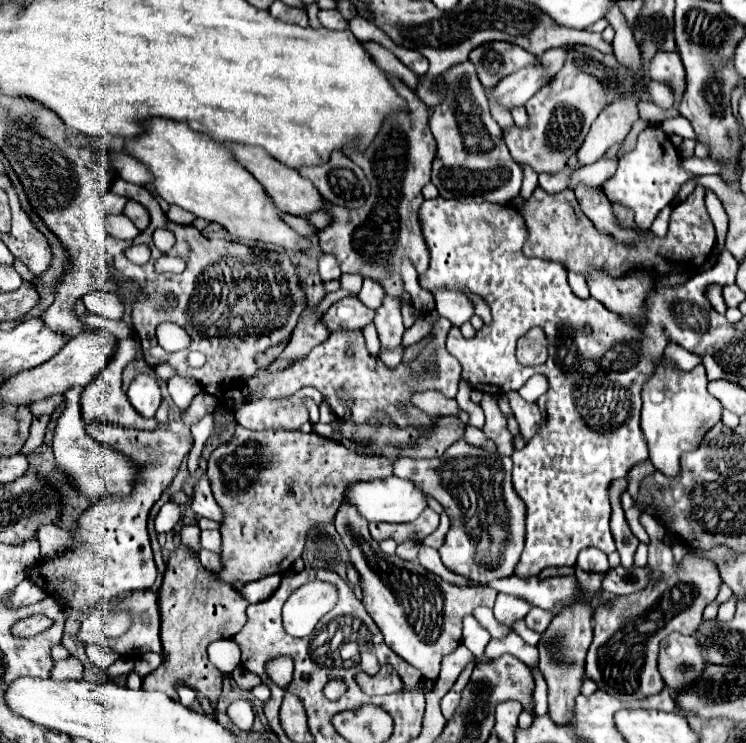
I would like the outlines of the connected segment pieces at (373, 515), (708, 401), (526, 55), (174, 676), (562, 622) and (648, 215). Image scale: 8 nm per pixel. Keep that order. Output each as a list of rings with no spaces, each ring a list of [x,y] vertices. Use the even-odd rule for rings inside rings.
[[[388,476],[388,478],[378,478],[372,482],[354,482],[350,484],[350,502],[358,506],[360,514],[368,522],[412,522],[416,520],[424,508],[428,506],[426,494],[420,486],[416,486],[408,478],[398,478],[398,476]]]
[[[658,362],[652,376],[642,388],[642,434],[648,444],[650,462],[668,478],[680,476],[680,458],[684,452],[696,450],[704,434],[720,422],[722,404],[706,390],[706,370],[698,364],[684,372],[670,362]]]
[[[508,42],[480,44],[468,54],[468,60],[476,66],[478,78],[484,88],[496,86],[504,76],[534,64],[538,58],[524,48]]]
[[[180,546],[168,562],[160,588],[160,636],[164,646],[164,660],[156,672],[142,678],[142,688],[160,690],[172,700],[178,700],[174,686],[180,682],[194,690],[200,690],[210,700],[218,698],[222,692],[222,672],[208,660],[206,648],[214,640],[236,636],[246,624],[248,606],[248,600],[244,600],[240,592],[230,584],[212,584],[212,588],[208,588],[208,570],[188,548]]]
[[[576,600],[564,608],[564,612],[556,614],[550,626],[544,630],[538,650],[540,650],[540,672],[548,684],[548,716],[554,724],[568,724],[572,720],[574,700],[580,694],[584,682],[584,658],[588,646],[592,642],[592,608],[588,600]]]
[[[650,126],[640,132],[636,148],[632,152],[624,154],[624,158],[620,158],[616,174],[610,180],[606,180],[600,188],[604,190],[604,194],[608,196],[610,202],[620,202],[620,204],[632,208],[636,224],[642,230],[648,230],[652,220],[656,218],[656,214],[664,206],[668,206],[674,200],[674,196],[678,194],[680,186],[690,180],[696,180],[696,176],[682,168],[682,160],[678,156],[676,146],[670,142],[670,138],[658,126]]]

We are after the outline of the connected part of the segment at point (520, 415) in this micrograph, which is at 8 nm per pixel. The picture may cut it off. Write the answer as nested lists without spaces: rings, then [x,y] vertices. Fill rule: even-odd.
[[[508,392],[508,400],[510,400],[510,408],[520,424],[520,434],[530,440],[538,428],[540,428],[540,410],[536,404],[526,402],[518,392]]]

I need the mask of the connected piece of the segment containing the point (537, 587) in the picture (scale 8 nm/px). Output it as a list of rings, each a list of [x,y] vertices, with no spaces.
[[[512,574],[508,578],[492,580],[492,584],[480,584],[474,580],[468,580],[468,586],[490,586],[496,592],[520,596],[544,610],[552,610],[556,602],[562,602],[562,606],[568,606],[578,596],[578,582],[574,576],[554,576],[544,580],[540,580],[538,576],[532,576],[524,580]]]

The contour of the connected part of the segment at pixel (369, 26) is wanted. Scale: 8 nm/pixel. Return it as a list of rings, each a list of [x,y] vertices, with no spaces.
[[[354,16],[348,24],[350,24],[350,30],[354,32],[354,36],[356,36],[360,42],[370,42],[370,40],[374,40],[374,42],[382,44],[382,30],[378,30],[372,22],[364,20],[362,16]]]

